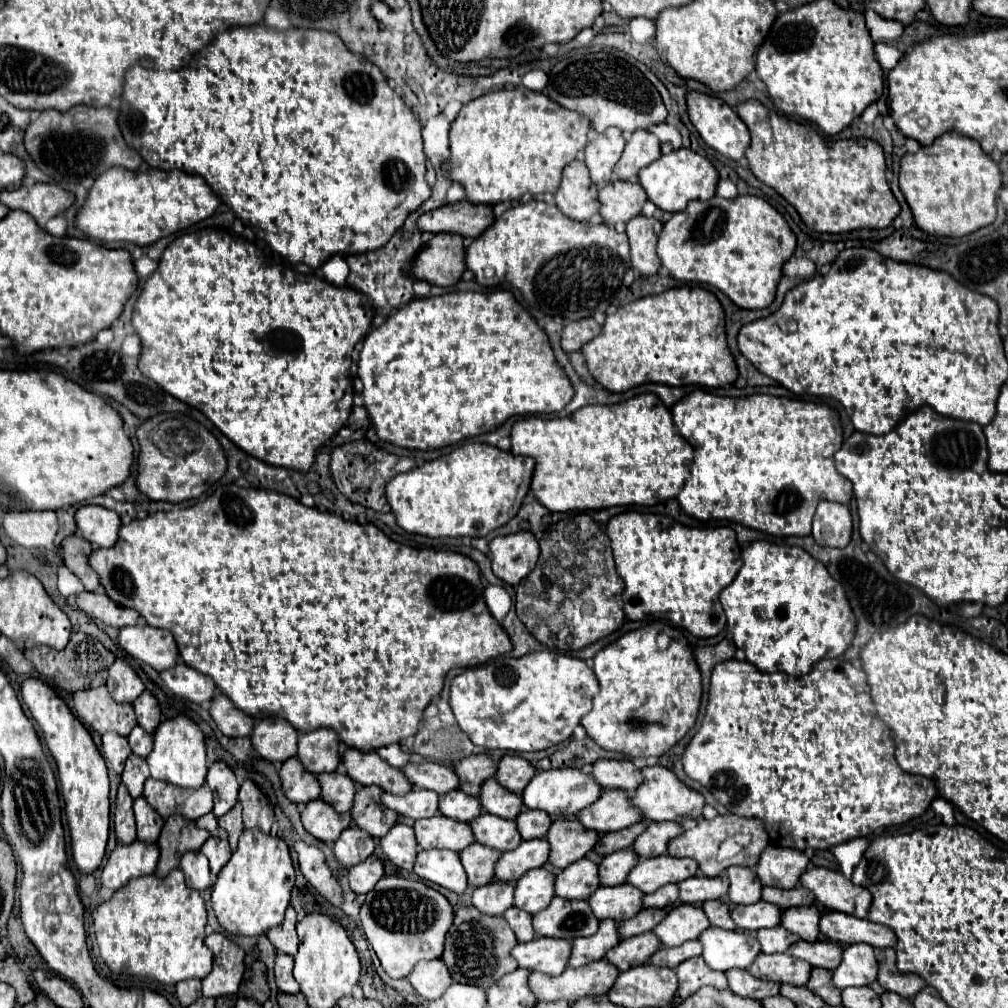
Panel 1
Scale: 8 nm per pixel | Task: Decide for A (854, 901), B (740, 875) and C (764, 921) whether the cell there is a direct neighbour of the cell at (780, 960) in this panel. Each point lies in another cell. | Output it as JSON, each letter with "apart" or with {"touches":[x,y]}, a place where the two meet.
{"A":"apart","B":"apart","C":"apart"}

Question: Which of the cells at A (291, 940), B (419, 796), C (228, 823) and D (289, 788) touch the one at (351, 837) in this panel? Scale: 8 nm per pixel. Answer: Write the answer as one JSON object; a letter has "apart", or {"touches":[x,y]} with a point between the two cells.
{"A":"apart","B":"apart","C":"apart","D":"apart"}

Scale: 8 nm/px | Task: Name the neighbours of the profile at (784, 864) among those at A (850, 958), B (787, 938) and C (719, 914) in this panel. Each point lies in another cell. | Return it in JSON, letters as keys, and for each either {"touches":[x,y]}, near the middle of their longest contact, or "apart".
{"A":"apart","B":"apart","C":"apart"}

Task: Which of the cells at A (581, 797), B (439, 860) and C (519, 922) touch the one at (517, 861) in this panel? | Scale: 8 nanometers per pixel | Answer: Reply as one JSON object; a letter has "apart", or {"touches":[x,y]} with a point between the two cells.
{"A":"apart","B":"apart","C":"apart"}

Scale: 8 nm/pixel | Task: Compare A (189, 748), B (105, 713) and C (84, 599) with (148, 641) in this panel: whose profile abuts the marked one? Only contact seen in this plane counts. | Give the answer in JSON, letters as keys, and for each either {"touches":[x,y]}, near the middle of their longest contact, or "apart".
{"A":"apart","B":"apart","C":{"touches":[129,625]}}

